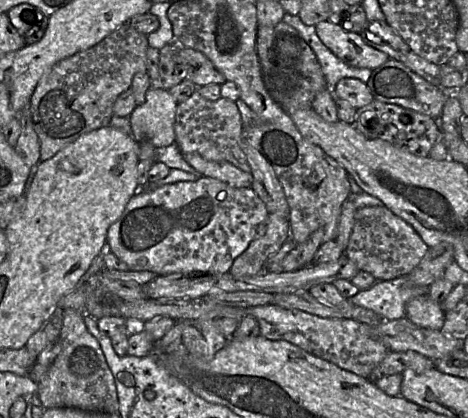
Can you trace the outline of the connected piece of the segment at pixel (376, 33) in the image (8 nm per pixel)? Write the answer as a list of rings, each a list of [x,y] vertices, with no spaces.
[[[366,18],[364,28],[360,34],[368,45],[385,52],[392,59],[401,61],[411,50],[387,22],[383,23],[383,26],[376,21],[372,21],[368,25]]]

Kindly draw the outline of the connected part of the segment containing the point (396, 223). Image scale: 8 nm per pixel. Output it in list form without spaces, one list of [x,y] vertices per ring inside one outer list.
[[[382,205],[356,210],[351,236],[344,255],[353,261],[360,270],[372,274],[377,281],[388,281],[407,276],[420,264],[428,250],[427,244],[409,223]]]

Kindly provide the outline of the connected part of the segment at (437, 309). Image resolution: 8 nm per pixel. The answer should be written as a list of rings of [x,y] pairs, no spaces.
[[[428,294],[415,297],[406,304],[405,317],[423,328],[441,330],[444,314],[441,305],[430,299]]]

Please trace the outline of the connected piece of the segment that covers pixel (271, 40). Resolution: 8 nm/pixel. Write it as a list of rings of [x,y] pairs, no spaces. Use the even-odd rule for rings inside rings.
[[[284,21],[272,27],[258,27],[256,53],[266,90],[285,111],[312,108],[315,96],[327,88],[320,63],[300,33]]]

